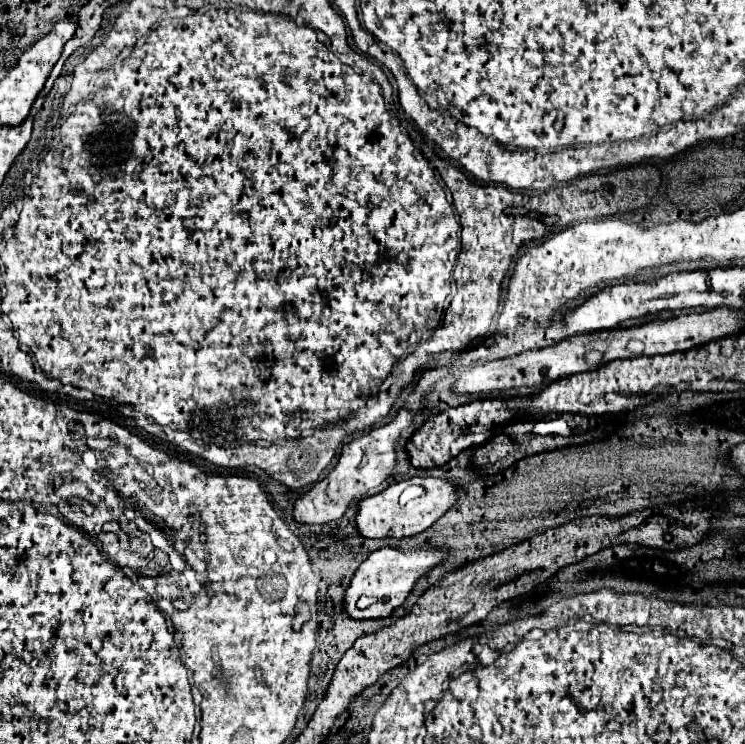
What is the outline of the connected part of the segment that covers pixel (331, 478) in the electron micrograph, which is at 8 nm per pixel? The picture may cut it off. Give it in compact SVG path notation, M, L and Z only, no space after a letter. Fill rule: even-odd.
M372 429L370 433L346 443L336 467L328 473L328 477L316 483L294 503L294 519L306 525L324 525L340 519L354 501L360 501L370 489L376 489L390 477L394 469L394 443L396 439L390 439L388 433L380 433L380 429Z

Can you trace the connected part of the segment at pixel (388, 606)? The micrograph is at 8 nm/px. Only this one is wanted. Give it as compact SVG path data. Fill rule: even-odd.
M384 547L384 549L378 549L374 553L370 553L370 557L366 561L360 563L360 567L356 569L346 593L344 593L344 613L350 617L350 619L356 619L356 621L364 621L364 619L384 619L388 617L396 607L400 607L406 597L410 595L412 587L424 579L428 575L428 571L440 563L442 559L448 557L448 551L442 551L442 549L422 549L422 551L398 551L398 549L390 549L390 547ZM360 597L376 597L378 601L374 605L370 605L368 609L358 609L358 599Z

